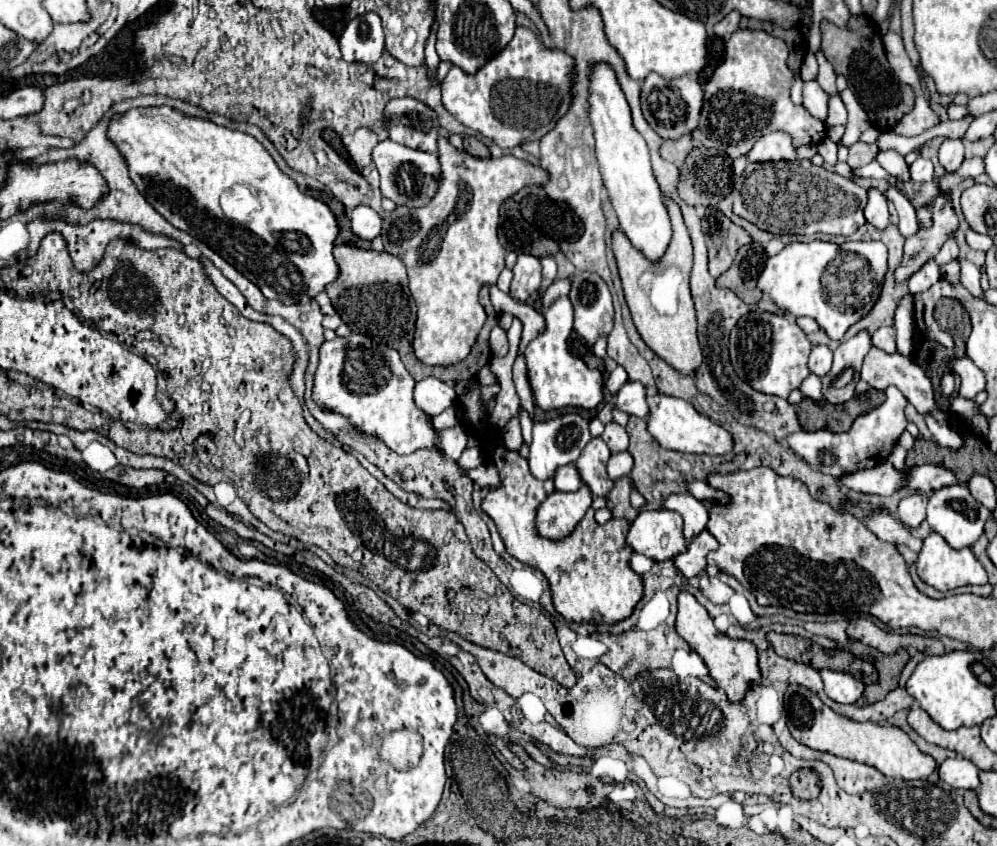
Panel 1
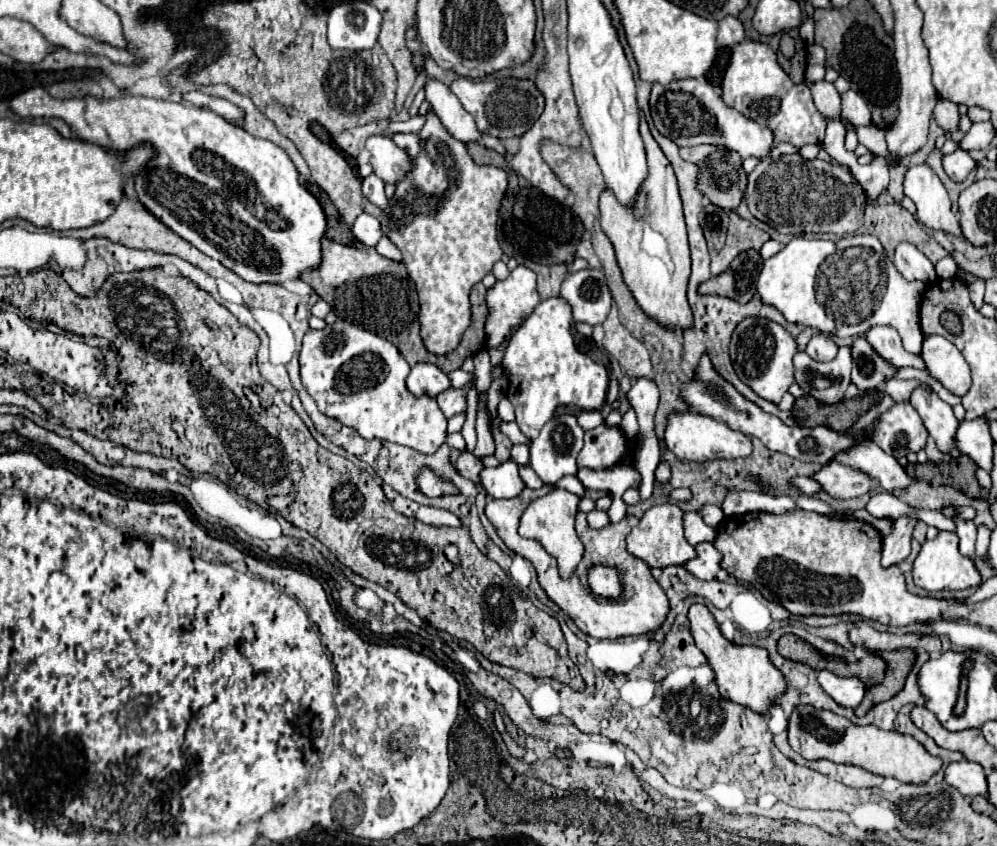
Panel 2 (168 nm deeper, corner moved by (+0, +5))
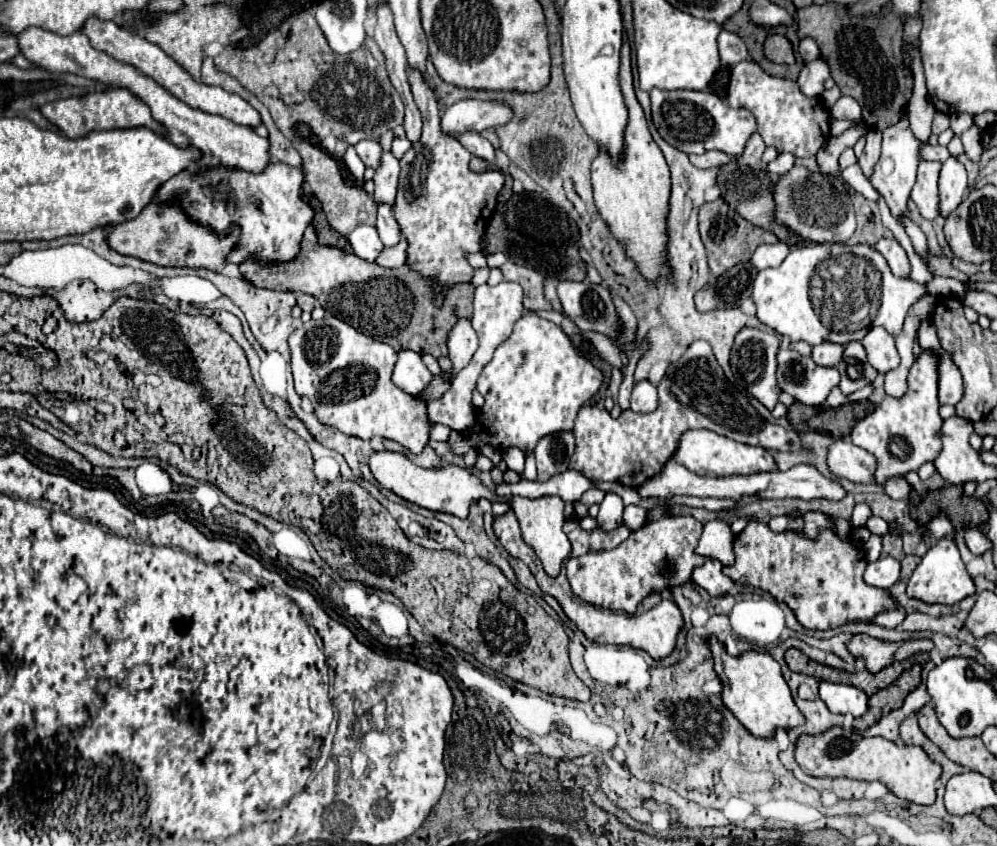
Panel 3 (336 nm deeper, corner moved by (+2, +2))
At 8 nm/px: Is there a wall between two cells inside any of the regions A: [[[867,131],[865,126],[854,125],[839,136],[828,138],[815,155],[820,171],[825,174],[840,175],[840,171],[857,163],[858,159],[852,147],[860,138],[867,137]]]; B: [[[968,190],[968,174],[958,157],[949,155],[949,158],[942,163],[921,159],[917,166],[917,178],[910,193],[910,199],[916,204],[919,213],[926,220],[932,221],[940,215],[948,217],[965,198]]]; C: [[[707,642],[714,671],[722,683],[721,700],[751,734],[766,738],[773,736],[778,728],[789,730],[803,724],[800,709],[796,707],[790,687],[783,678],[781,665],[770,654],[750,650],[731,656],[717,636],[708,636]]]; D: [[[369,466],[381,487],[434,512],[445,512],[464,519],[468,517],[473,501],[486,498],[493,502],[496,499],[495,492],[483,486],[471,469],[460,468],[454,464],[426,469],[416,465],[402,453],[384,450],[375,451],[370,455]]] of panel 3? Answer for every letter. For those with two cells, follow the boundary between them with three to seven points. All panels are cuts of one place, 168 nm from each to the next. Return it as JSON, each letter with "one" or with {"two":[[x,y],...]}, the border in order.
{"A":{"two":[[851,147],[846,147],[839,154],[837,159],[839,171]]},"B":{"two":[[941,163],[938,173],[940,214]]},"C":"one","D":"one"}

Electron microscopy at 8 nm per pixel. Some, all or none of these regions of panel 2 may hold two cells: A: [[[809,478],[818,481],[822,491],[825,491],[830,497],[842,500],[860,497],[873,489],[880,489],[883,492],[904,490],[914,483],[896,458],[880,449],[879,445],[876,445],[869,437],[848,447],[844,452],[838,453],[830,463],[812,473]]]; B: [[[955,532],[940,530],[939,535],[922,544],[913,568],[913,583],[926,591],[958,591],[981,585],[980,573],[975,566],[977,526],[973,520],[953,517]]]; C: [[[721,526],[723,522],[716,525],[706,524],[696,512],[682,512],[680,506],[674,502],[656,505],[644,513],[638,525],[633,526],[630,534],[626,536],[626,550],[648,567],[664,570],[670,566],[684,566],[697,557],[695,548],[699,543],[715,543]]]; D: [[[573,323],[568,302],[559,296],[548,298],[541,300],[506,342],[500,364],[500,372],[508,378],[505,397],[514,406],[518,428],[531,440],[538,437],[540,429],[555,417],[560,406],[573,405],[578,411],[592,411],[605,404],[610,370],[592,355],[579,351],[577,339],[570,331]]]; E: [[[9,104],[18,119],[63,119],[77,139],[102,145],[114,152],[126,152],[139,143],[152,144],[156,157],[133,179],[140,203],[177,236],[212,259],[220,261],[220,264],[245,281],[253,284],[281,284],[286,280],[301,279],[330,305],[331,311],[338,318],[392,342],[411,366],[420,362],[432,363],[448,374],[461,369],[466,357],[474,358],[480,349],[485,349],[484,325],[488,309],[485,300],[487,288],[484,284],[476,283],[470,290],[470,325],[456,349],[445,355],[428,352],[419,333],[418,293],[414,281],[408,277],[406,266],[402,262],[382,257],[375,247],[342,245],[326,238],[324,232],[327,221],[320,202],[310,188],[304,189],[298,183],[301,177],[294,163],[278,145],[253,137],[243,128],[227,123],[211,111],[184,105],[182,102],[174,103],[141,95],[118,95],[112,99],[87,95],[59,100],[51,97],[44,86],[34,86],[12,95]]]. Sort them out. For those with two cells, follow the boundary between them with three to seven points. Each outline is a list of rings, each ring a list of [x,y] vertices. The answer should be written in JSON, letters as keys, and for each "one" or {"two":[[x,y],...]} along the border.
{"A":{"two":[[832,460],[847,464],[857,471],[867,474],[876,482],[878,488]]},"B":{"two":[[955,531],[958,538],[959,552],[973,559]]},"C":{"two":[[685,512],[683,514],[684,537],[694,548]]},"D":"one","E":{"two":[[324,236],[320,240],[321,256],[319,263],[312,268],[308,268],[299,278]]}}

